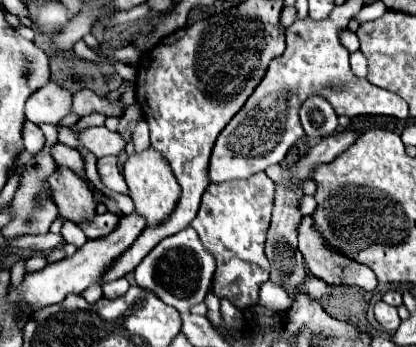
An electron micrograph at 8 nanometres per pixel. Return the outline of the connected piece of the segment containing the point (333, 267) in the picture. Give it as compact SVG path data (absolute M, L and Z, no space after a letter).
M312 215L302 217L300 231L298 231L298 241L300 241L300 251L304 255L306 267L308 267L308 271L314 277L322 279L328 285L356 285L356 287L360 287L364 291L374 291L374 287L376 287L376 275L372 273L372 269L368 265L364 265L364 263L356 263L354 259L346 259L340 251L328 247L324 243L320 231L316 231Z

